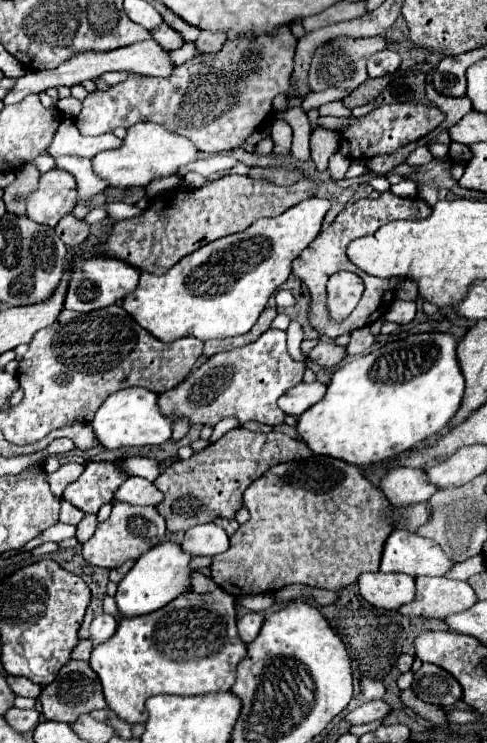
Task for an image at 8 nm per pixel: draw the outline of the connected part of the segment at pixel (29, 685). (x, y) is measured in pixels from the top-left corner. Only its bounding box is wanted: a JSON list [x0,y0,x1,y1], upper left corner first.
[7,676,41,698]

